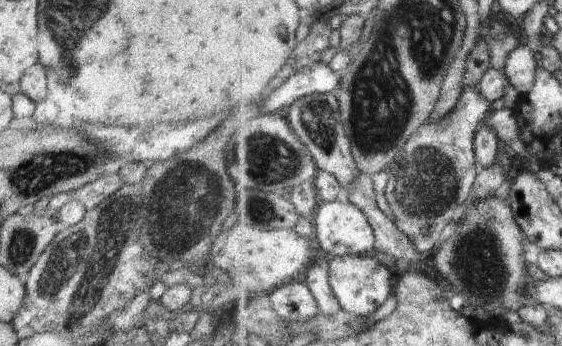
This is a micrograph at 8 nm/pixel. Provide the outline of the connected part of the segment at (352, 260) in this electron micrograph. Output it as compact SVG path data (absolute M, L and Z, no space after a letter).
M364 256L333 257L331 261L331 286L341 302L341 307L351 314L370 317L393 296L391 268L379 258Z

